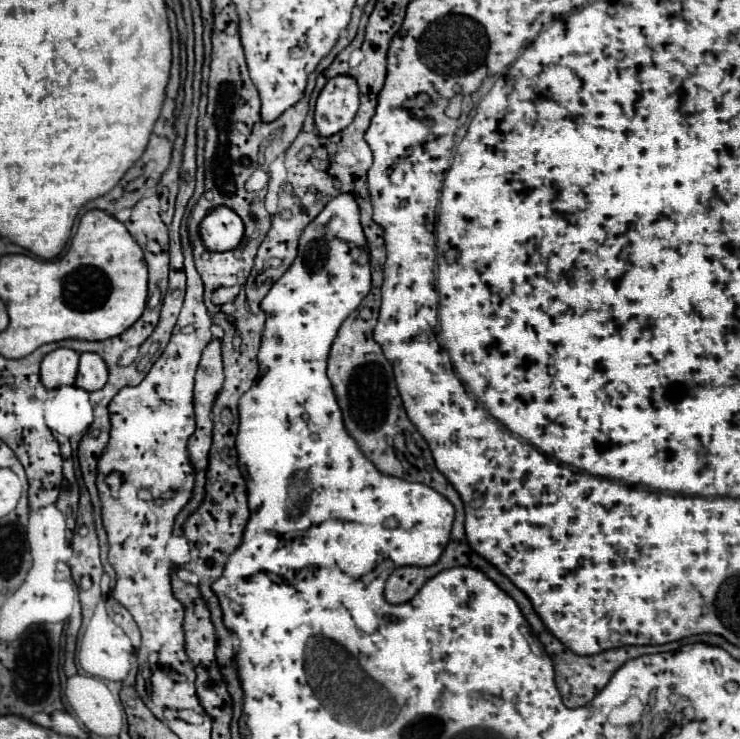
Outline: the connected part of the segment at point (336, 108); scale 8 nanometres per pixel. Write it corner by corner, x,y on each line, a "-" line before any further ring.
334,77
322,89
314,121
320,137
330,137
346,129
358,111
358,85
352,77

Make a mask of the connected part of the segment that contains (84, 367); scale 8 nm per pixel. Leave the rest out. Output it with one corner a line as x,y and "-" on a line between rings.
82,353
78,363
78,375
76,375
76,387
82,387
84,391
98,391
108,381
108,367
104,359
96,353

